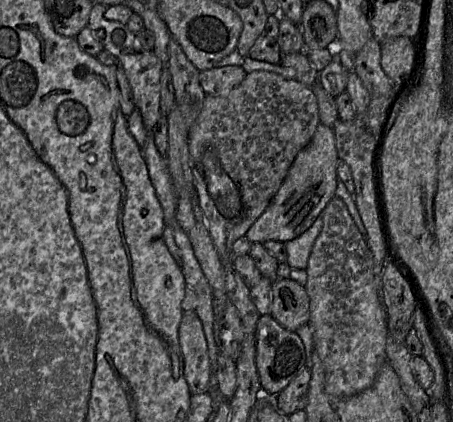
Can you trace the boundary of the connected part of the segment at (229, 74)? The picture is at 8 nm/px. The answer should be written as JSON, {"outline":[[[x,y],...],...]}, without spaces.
{"outline":[[[228,65],[200,71],[199,82],[206,95],[226,95],[237,87],[246,75],[242,66]]]}

